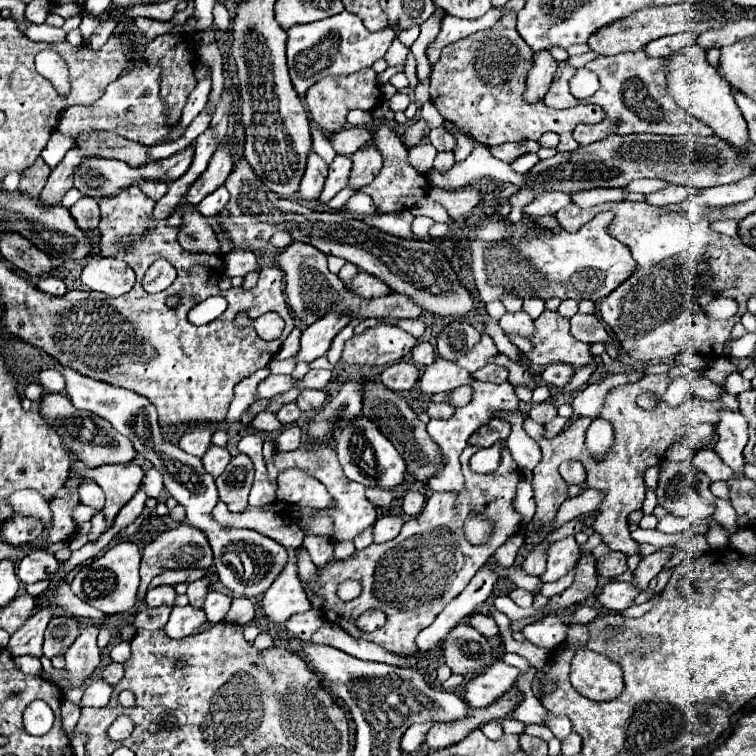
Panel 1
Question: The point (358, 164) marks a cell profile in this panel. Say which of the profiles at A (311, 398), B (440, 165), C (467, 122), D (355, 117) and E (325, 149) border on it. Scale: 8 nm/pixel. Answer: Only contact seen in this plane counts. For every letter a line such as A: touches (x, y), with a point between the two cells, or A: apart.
A: apart
B: apart
C: apart
D: apart
E: apart

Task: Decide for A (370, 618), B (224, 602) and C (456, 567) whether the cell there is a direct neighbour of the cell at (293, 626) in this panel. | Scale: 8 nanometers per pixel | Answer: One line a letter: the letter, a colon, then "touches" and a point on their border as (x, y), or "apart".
A: apart
B: apart
C: touches (323, 616)

